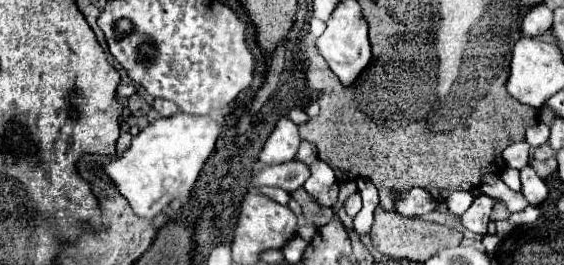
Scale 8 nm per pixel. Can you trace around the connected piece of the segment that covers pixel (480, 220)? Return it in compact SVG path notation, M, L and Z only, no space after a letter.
M477 195L473 205L463 213L463 215L455 215L459 219L459 223L463 225L463 229L469 229L477 235L487 235L487 223L489 223L489 215L491 209L497 201L485 197L485 195Z

